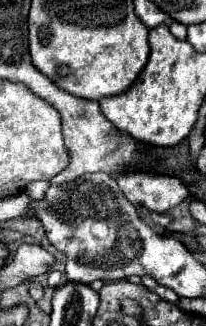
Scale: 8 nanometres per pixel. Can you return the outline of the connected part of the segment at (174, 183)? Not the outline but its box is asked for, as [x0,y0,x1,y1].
[117,173,189,213]

